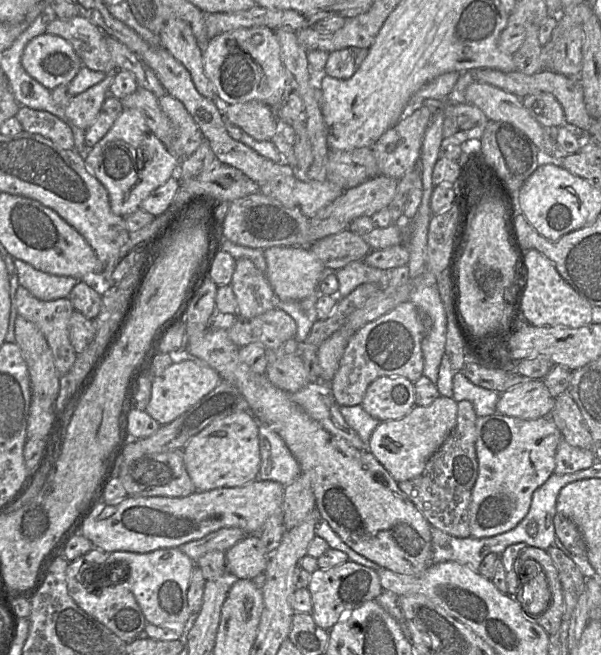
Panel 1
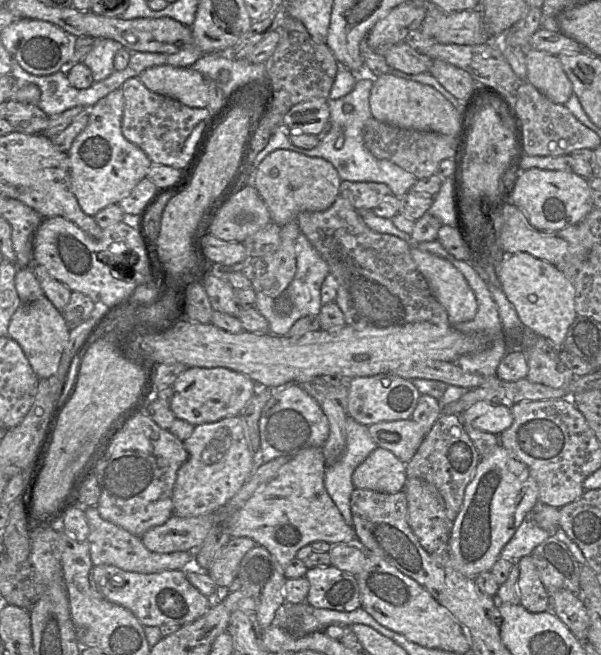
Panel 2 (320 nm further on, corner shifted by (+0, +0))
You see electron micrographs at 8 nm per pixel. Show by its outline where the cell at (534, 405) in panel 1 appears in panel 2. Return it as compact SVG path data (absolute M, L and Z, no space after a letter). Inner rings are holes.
M478 401L467 408L460 418L465 425L481 431L500 435L513 423L511 405L490 404L487 401Z

